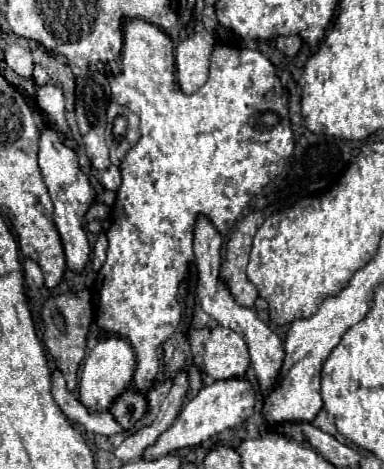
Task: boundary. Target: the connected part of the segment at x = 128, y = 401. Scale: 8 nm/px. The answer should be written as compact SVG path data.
M128 387L120 397L114 399L110 413L120 423L124 431L130 431L136 421L140 421L148 411L148 399L146 393L136 391L134 387Z

